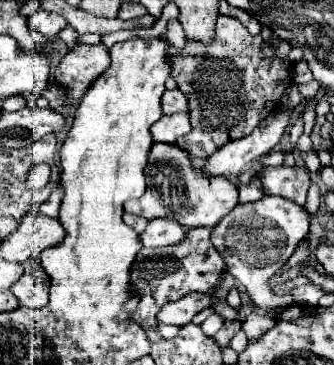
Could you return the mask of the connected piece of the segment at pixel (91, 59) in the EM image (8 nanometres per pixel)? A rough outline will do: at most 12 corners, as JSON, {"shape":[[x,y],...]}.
{"shape":[[78,45],[54,71],[66,103],[110,67],[108,49]]}

